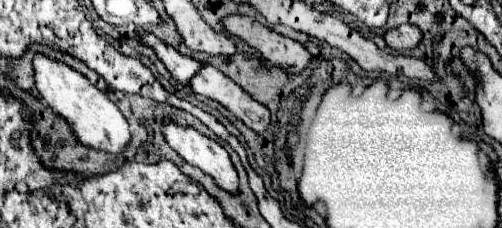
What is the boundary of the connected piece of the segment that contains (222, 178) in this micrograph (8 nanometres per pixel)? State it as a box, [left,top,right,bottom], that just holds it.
[163,123,239,195]

